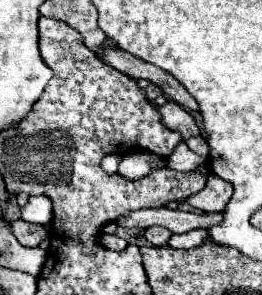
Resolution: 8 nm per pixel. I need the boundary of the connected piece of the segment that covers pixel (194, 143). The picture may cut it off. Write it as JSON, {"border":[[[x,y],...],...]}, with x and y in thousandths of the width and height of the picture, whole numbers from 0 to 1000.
{"border":[[[756,458],[756,464],[725,464],[725,471],[710,471],[702,485],[710,485],[740,519],[756,519],[756,525],[794,525],[794,512],[802,512],[802,505],[794,505],[794,485],[786,485],[763,458]]]}

